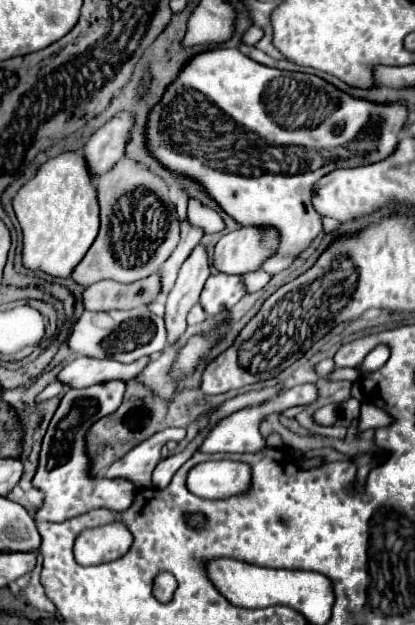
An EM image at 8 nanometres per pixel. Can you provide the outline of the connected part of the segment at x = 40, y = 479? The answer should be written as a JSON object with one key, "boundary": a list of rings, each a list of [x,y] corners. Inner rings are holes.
{"boundary":[[[110,380],[88,388],[70,388],[64,394],[42,440],[38,468],[32,478],[32,486],[44,494],[44,502],[34,512],[38,520],[64,522],[96,508],[108,508],[114,512],[124,512],[130,508],[132,498],[136,494],[136,486],[126,478],[92,476],[90,456],[86,454],[86,432],[96,420],[118,410],[124,390],[124,382]]]}

